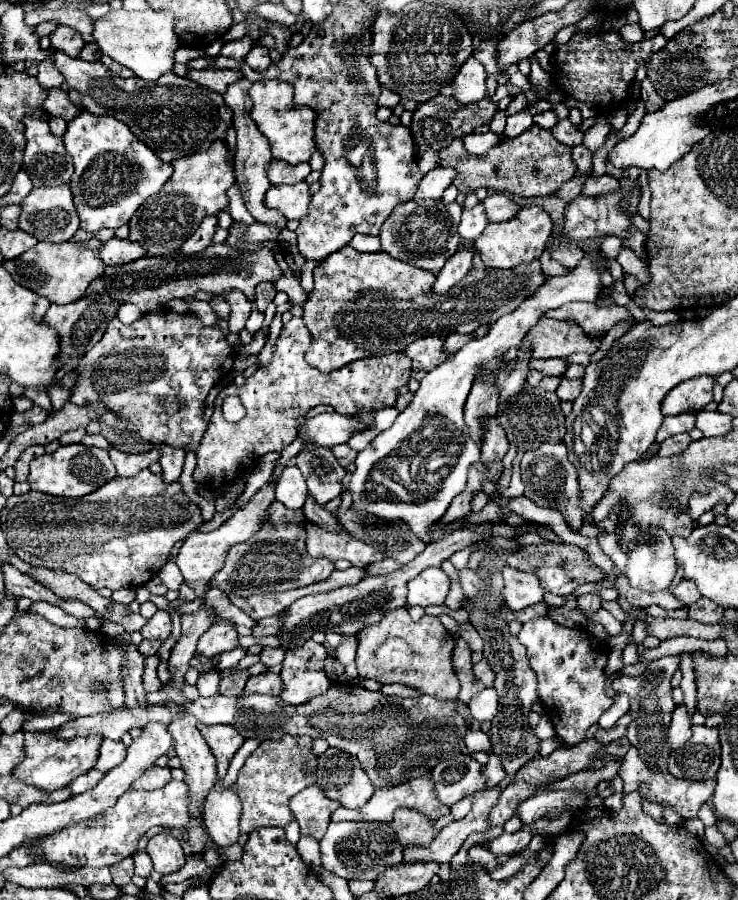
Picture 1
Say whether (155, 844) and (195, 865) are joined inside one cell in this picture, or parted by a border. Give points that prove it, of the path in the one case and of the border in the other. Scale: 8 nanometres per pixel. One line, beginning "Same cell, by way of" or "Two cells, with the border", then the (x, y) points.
Two cells, with the border (164, 875), (180, 871), (181, 868), (185, 865), (185, 858)

